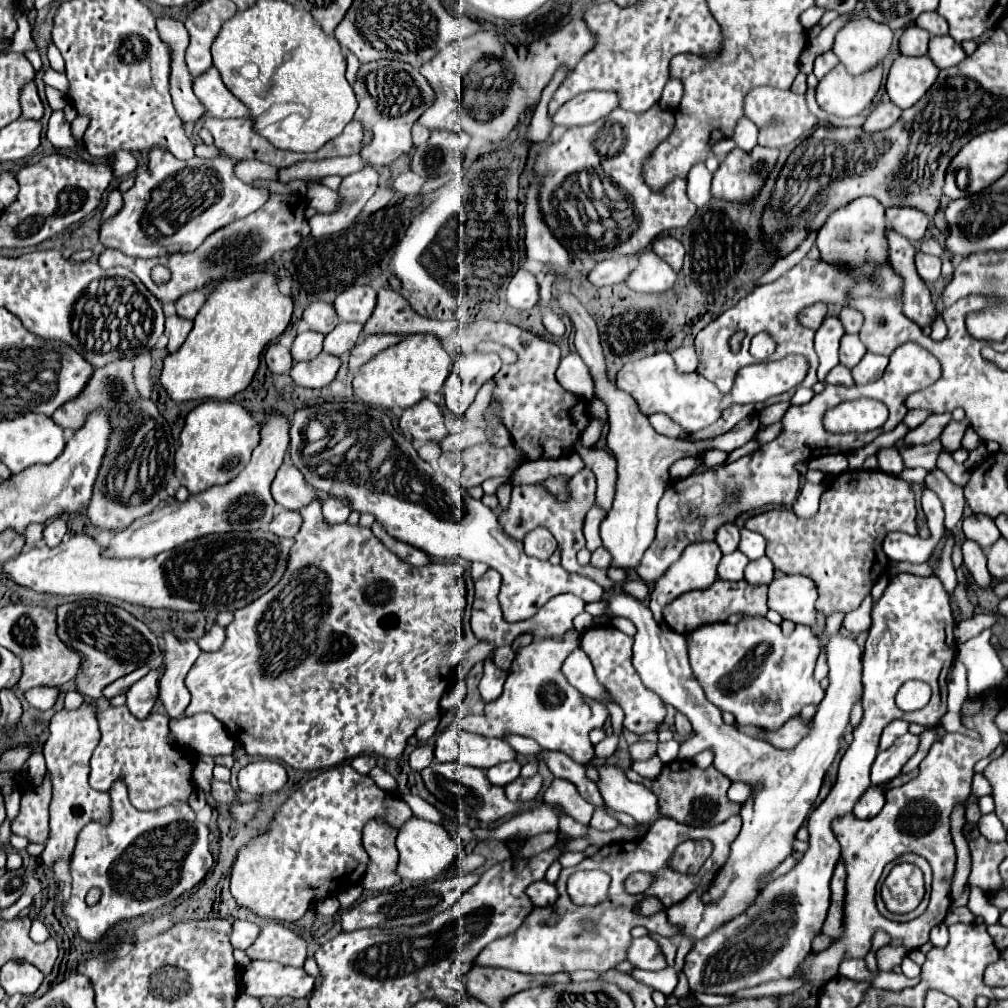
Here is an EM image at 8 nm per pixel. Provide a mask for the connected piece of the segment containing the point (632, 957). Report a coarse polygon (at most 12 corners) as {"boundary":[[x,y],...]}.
{"boundary":[[651,936],[631,942],[627,960],[642,970],[667,966]]}

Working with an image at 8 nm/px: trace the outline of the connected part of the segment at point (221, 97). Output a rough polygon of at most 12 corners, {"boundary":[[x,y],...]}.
{"boundary":[[217,68],[193,80],[193,92],[215,118],[243,118],[247,106]]}

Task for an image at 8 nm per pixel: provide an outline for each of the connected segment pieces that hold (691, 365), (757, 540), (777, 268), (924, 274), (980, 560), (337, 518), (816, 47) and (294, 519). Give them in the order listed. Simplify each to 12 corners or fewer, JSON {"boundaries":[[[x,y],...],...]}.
{"boundaries":[[[693,346],[671,352],[679,372],[695,372],[697,358]],[[741,528],[739,550],[749,560],[765,556],[765,538]],[[811,231],[796,251],[779,259],[755,283],[771,283],[801,262],[815,244],[818,232]],[[917,252],[917,272],[925,282],[941,276],[941,258]],[[965,538],[963,564],[979,588],[989,588],[987,570],[981,546]],[[329,496],[323,502],[327,522],[345,522],[349,504]],[[851,14],[835,18],[807,42],[801,72],[813,72],[813,60],[833,48],[837,30]],[[283,510],[273,518],[269,530],[293,538],[303,524],[299,512]]]}

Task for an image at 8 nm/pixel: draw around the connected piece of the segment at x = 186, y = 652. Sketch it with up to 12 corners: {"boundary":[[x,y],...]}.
{"boundary":[[165,632],[159,700],[169,718],[185,718],[183,680],[201,654],[195,640]]}

